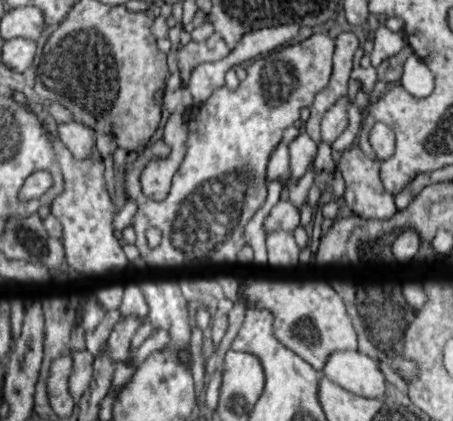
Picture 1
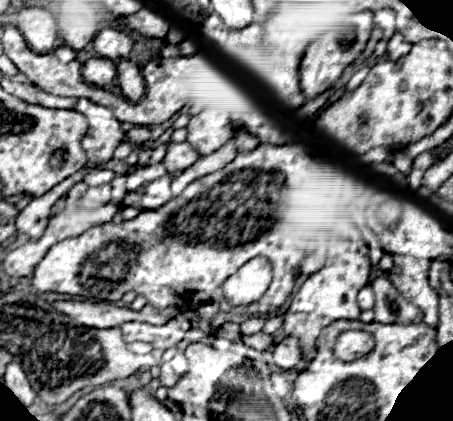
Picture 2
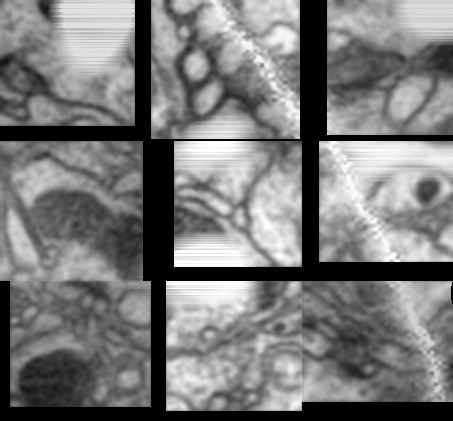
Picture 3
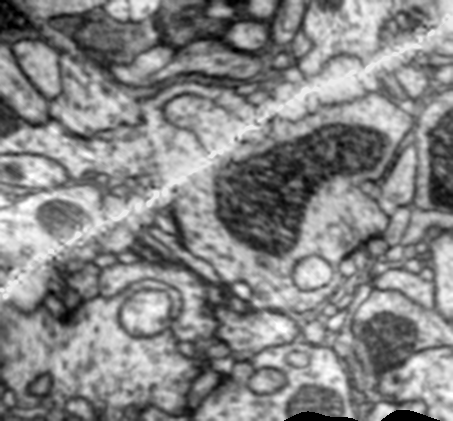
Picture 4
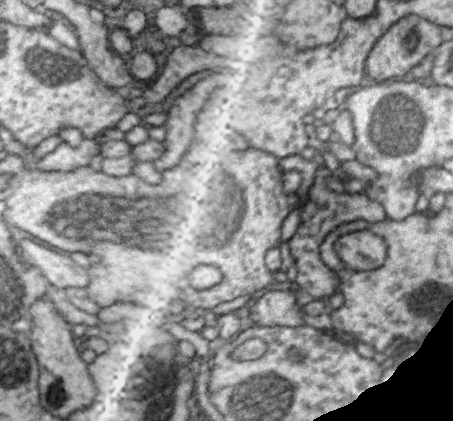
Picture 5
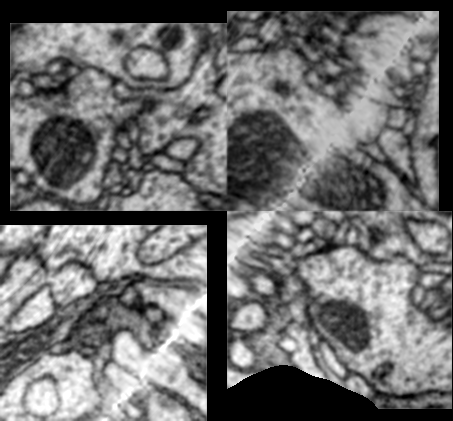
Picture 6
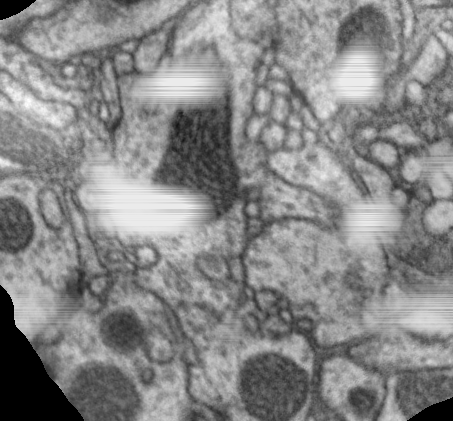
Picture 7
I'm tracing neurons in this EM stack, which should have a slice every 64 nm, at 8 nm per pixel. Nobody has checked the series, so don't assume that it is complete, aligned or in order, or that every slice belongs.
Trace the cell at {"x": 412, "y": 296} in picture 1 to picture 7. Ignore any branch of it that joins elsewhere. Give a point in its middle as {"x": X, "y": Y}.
{"x": 439, "y": 218}

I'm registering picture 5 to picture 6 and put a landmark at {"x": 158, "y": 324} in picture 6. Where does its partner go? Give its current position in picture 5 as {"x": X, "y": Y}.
{"x": 198, "y": 32}

